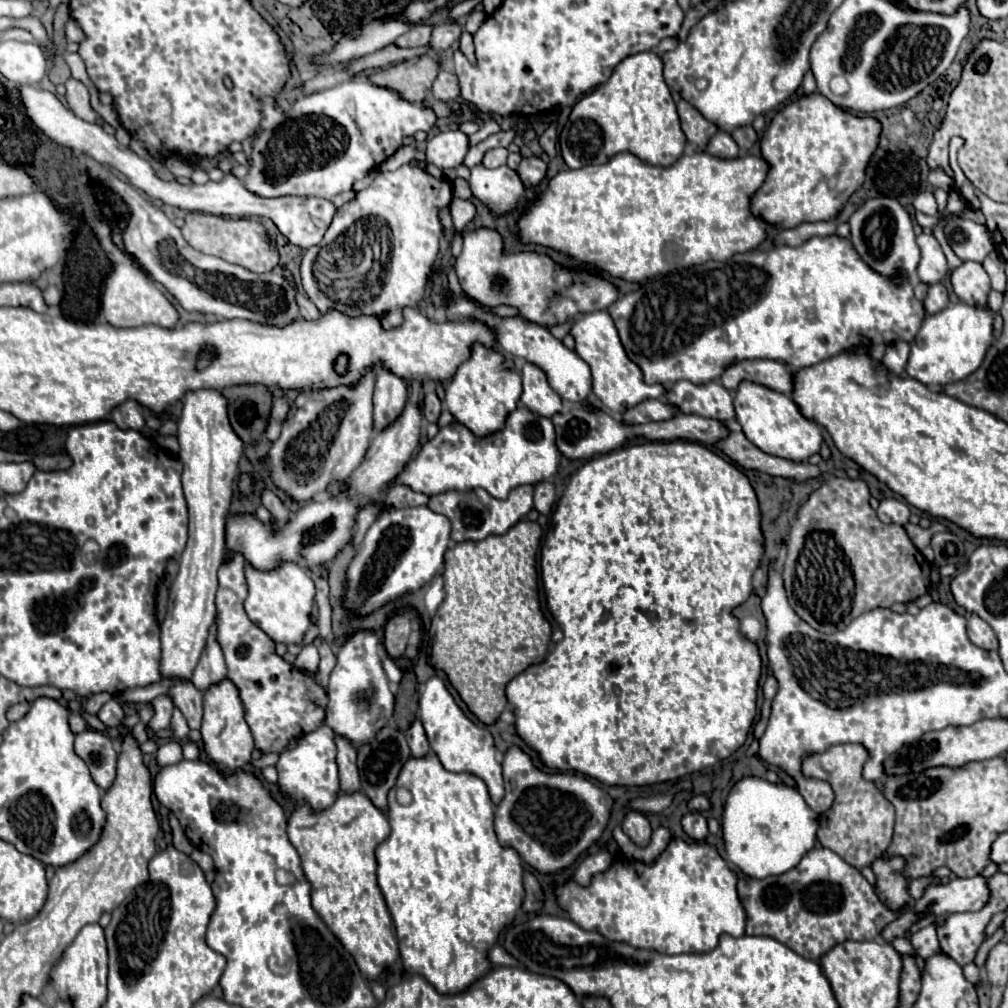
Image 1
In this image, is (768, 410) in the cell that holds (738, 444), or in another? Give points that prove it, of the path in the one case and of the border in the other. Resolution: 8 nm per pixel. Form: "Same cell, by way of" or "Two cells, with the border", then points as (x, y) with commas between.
Two cells, with the border (739, 429), (743, 431), (746, 438), (752, 444), (758, 446), (766, 454), (787, 458), (794, 462), (808, 461)

